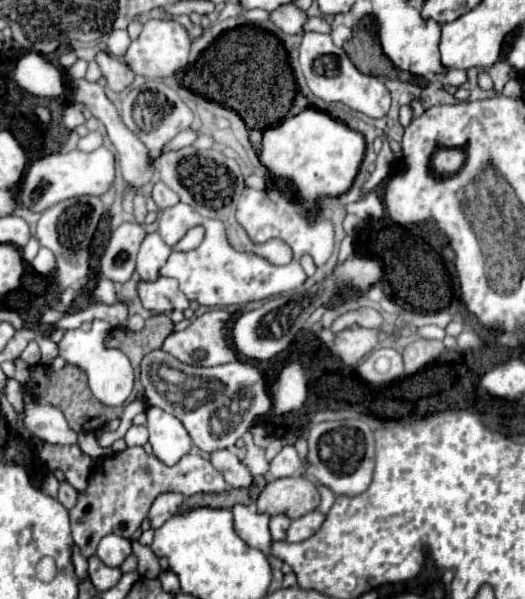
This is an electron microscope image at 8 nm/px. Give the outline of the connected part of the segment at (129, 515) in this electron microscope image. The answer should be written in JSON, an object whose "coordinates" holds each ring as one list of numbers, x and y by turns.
{"coordinates":[[142,446,126,448,122,452,94,460,92,472,88,476,88,488,78,494,78,502,70,508,72,538,80,548,84,558,94,556,98,542,106,534,118,534,132,538,140,528,142,520,148,516,150,504,156,496,164,492,178,492,182,496,192,496,198,492,224,492,228,488,224,476,208,462,208,458,198,454,182,456,174,466,162,464,154,454,146,454]]}

